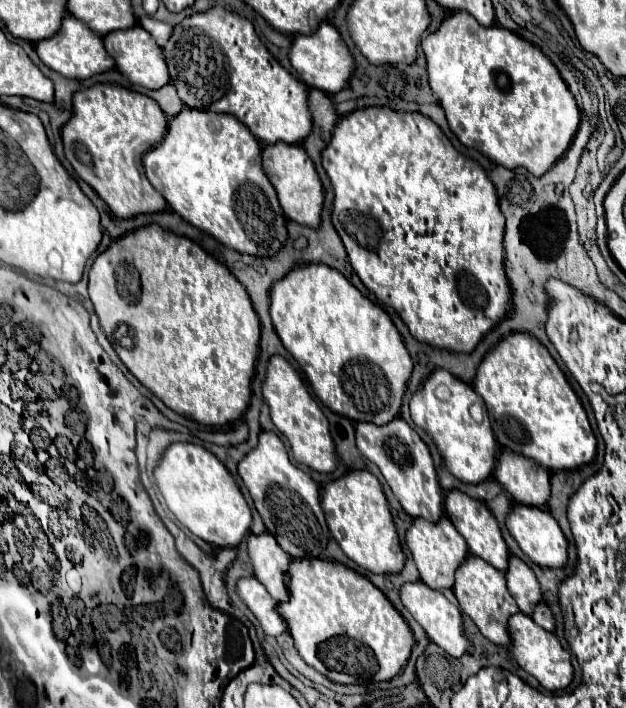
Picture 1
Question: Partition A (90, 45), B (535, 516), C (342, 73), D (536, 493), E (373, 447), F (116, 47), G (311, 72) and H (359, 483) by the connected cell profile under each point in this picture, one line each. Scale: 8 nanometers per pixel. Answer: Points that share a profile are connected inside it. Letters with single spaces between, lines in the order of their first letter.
A
B
C G
D
E
F
H

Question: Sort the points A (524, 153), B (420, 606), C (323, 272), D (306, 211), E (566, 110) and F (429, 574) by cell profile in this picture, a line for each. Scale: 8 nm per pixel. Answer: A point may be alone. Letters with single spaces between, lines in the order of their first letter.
A E
B
C
D
F

